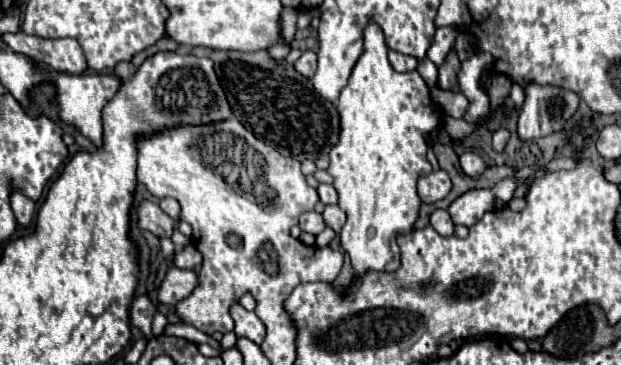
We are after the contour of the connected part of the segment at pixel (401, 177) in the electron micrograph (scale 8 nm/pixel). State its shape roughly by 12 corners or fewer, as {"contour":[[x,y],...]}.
{"contour":[[377,26],[341,90],[327,172],[361,286],[399,268],[415,230],[423,134],[441,126],[419,72]]}

